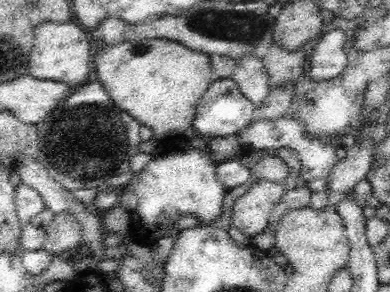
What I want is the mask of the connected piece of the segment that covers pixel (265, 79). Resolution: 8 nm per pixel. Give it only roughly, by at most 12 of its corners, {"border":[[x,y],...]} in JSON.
{"border":[[243,54],[231,76],[257,109],[269,94],[262,58]]}

